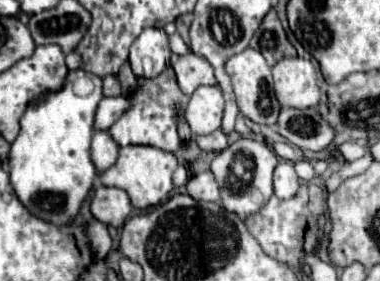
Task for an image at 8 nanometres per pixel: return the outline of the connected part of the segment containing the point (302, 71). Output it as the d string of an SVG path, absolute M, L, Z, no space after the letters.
M301 57L277 61L273 67L273 81L281 107L309 109L319 103L321 91L311 61Z

